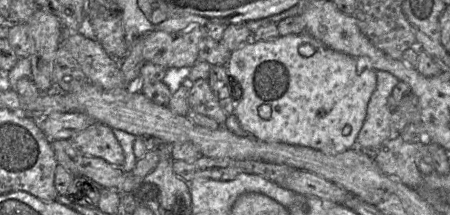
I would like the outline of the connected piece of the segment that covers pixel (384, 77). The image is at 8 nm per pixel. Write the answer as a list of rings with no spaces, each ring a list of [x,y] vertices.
[[[376,71],[377,85],[367,106],[364,124],[357,137],[357,147],[374,153],[393,136],[391,128],[392,110],[388,107],[388,97],[400,81],[390,72]]]

